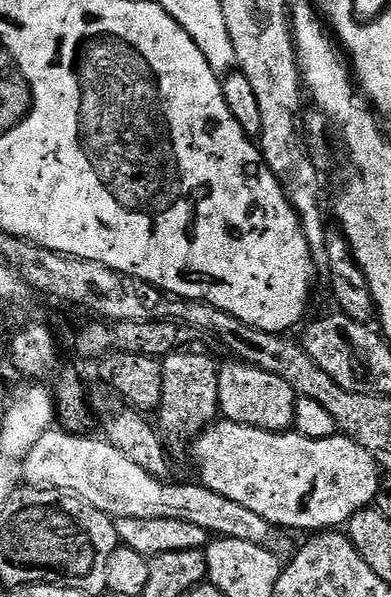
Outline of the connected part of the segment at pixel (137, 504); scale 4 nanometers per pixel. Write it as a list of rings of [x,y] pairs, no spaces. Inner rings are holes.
[[[51,429],[35,441],[33,448],[21,465],[24,482],[30,487],[53,487],[78,495],[95,509],[112,517],[172,517],[174,521],[187,521],[207,529],[210,536],[235,541],[251,541],[251,545],[266,546],[269,538],[275,535],[275,528],[259,513],[251,513],[239,505],[239,501],[227,501],[211,489],[202,487],[200,482],[173,483],[151,477],[135,461],[130,461],[124,453],[119,453],[115,445],[104,438],[88,439],[85,433],[70,433],[64,429]]]

